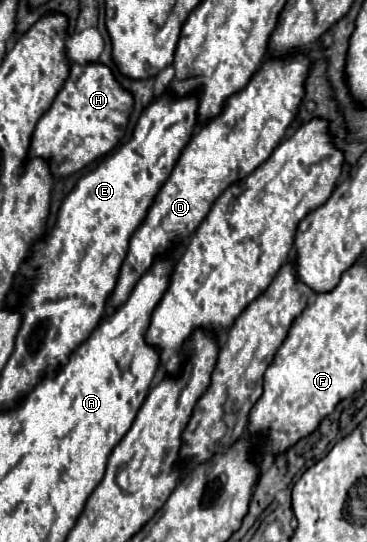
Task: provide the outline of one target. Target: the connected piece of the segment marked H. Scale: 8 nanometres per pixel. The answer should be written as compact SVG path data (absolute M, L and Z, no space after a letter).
M73 63L65 85L35 127L29 157L47 159L53 177L67 177L97 157L107 155L121 141L133 113L133 105L133 95L119 85L107 65Z

